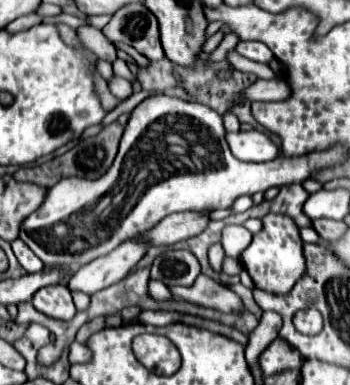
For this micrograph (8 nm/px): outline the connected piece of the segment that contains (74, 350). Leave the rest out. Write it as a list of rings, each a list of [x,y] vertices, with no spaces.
[[[74,341],[74,343],[70,345],[70,353],[68,353],[70,365],[74,365],[74,363],[86,363],[88,359],[90,359],[90,349]]]

